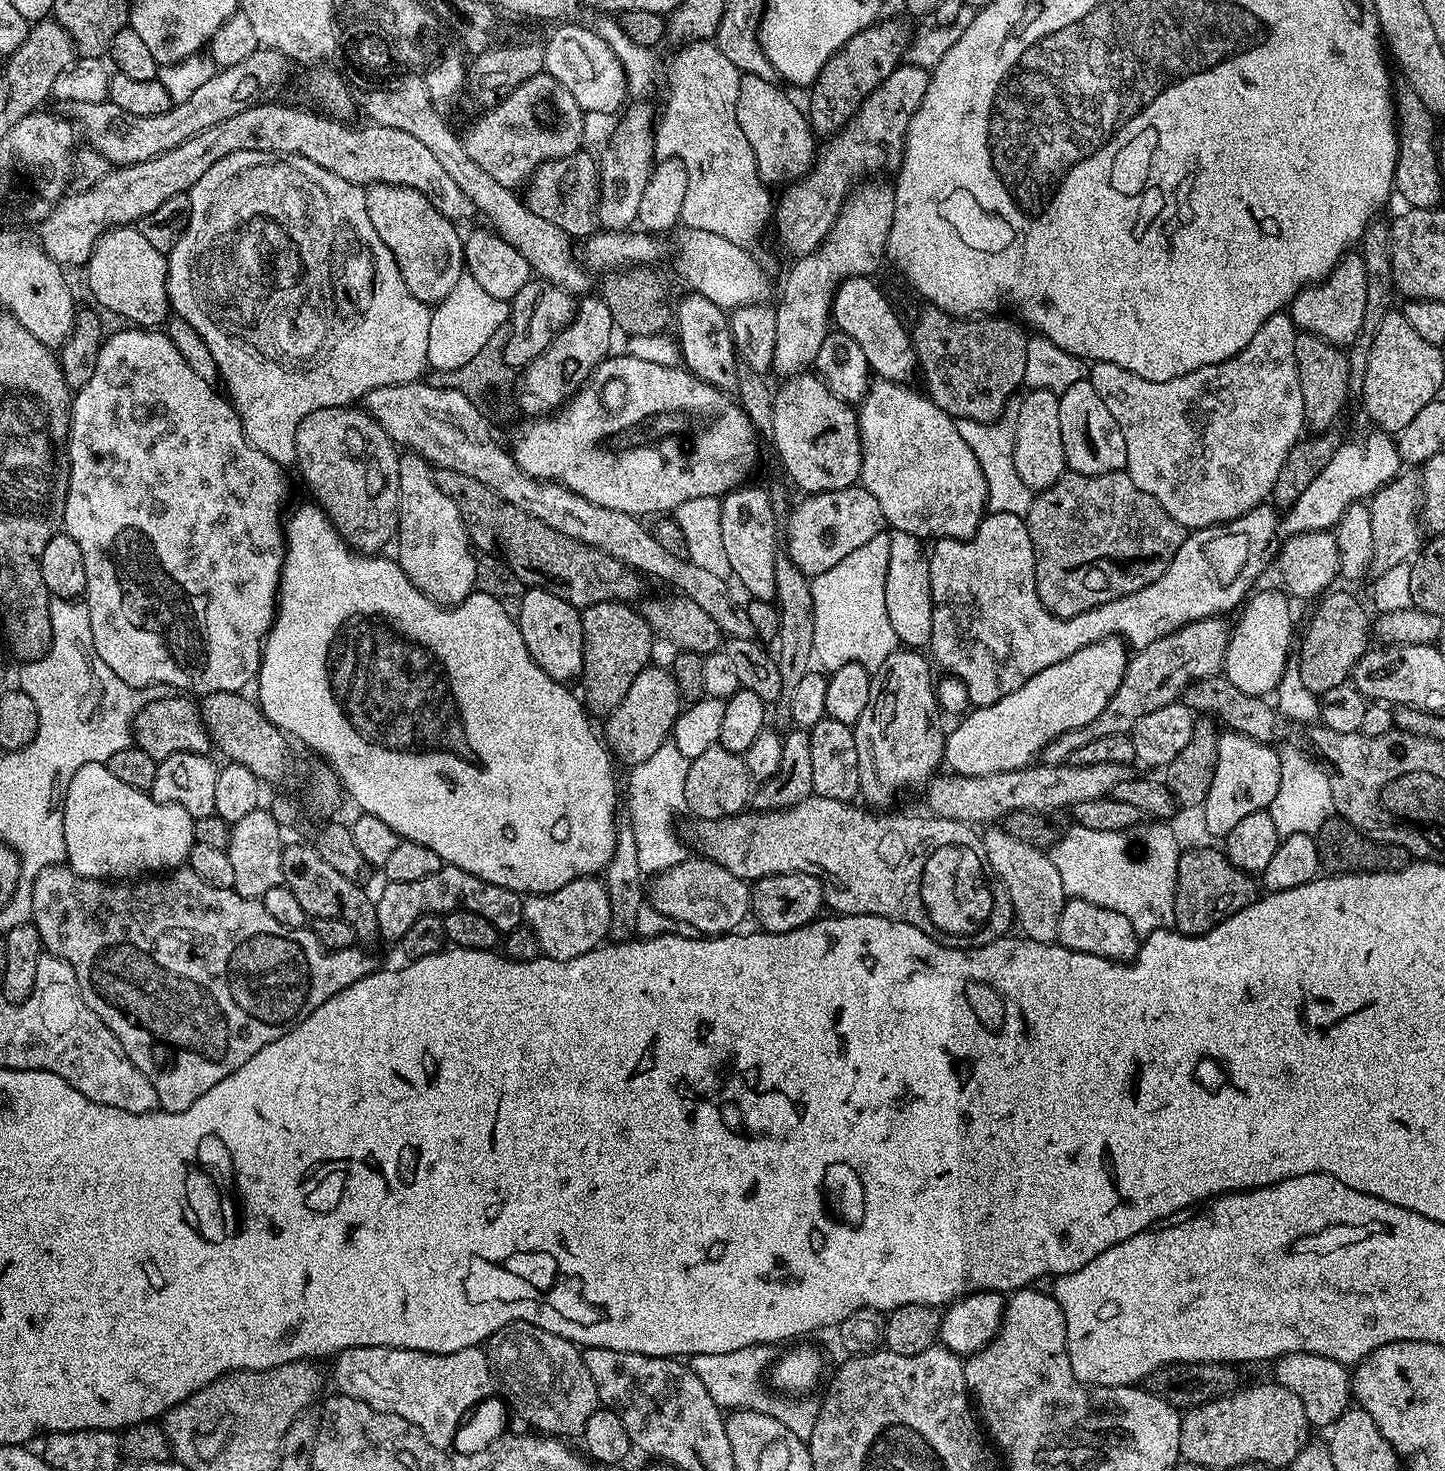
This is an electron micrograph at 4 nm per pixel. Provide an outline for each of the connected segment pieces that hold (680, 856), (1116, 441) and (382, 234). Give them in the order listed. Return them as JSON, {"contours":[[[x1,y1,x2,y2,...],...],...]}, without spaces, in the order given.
{"contours":[[[674,743,658,746,658,750,646,762,631,765,628,776,628,814,632,818,630,826,634,830,635,842,638,845,638,864,641,873,646,876,657,876,666,869,687,859,681,840,674,830,674,818,685,811,684,791,689,761,682,750]],[[1091,379,1074,382,1070,390,1059,393,1059,398,1058,423,1062,429,1065,465,1071,471,1087,476,1121,471,1126,462,1126,438,1122,438,1114,414,1106,410,1106,402,1102,402,1098,390,1094,390]],[[373,184,365,191,366,214,370,214,370,223,378,230,378,238,394,254,394,262,398,262,398,270,402,282,406,282,406,290,414,294,423,304,435,306,444,300,458,286,458,278,465,275,464,242,465,237,453,221,448,220,418,190,403,188,397,184]]]}

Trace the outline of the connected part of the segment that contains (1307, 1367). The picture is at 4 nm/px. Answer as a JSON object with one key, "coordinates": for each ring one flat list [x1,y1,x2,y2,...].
{"coordinates":[[1291,1352,1275,1361,1274,1368,1276,1368,1275,1383,1290,1390,1290,1394,1298,1394,1298,1398,1302,1398,1302,1406,1306,1406,1306,1418,1313,1429,1331,1429,1336,1419,1349,1408,1353,1399,1350,1372,1337,1360,1313,1352]]}

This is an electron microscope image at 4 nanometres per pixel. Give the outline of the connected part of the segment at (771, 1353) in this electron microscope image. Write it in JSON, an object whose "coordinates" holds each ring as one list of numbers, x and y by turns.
{"coordinates":[[751,1344,725,1354,698,1354,687,1359,688,1368,702,1381,716,1405,722,1410,752,1409,774,1417,795,1437,807,1441,814,1432,819,1407,810,1398,791,1398,775,1394,767,1385,762,1386,762,1370,771,1365,777,1349,770,1344]]}

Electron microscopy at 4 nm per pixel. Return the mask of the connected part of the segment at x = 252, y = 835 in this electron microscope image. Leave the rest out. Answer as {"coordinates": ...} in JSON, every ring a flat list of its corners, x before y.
{"coordinates":[[259,806,232,824,230,842,226,849,230,867,234,869,234,888,242,898,260,900,274,886,284,882,282,878,282,854,286,843,285,833,267,807]]}

